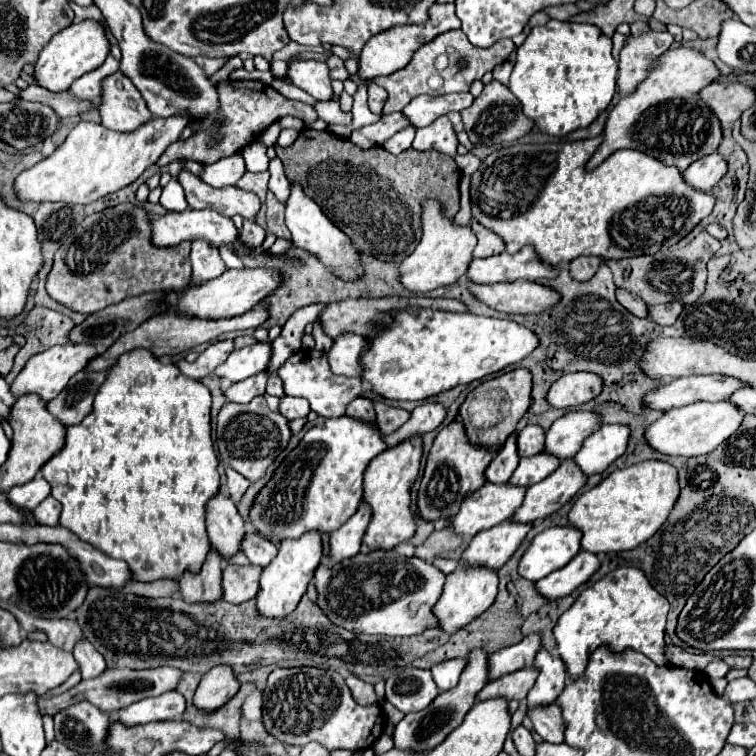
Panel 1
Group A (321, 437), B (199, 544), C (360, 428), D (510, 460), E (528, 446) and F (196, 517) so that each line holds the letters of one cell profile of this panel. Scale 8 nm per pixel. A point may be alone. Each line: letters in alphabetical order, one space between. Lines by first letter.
A C
B F
D
E

